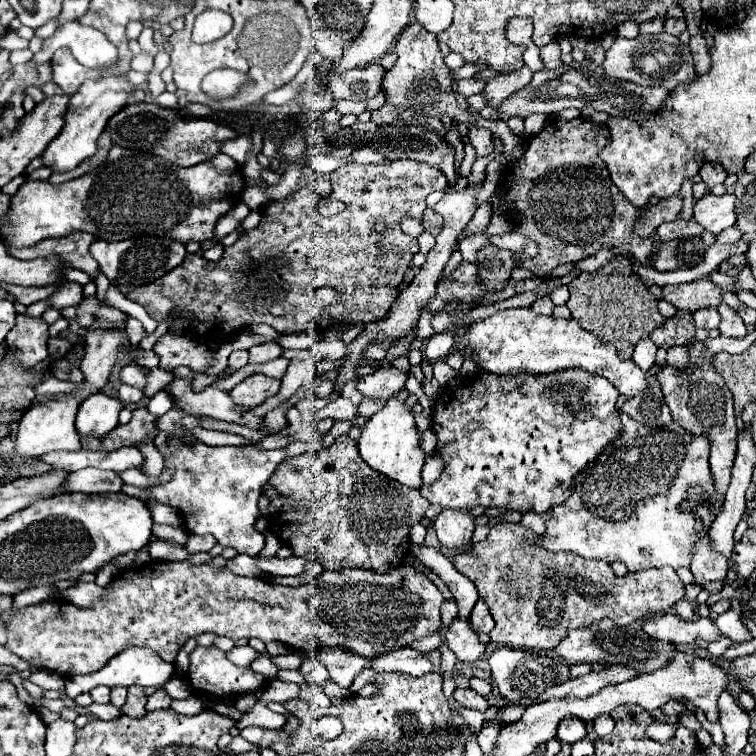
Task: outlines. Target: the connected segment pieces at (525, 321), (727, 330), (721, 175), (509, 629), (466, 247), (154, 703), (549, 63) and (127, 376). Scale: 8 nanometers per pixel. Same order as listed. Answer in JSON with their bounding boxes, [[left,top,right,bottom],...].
[[464,308,648,398],[718,304,746,338],[700,164,728,190],[452,522,684,650],[460,234,490,262],[146,690,172,712],[540,40,562,68],[120,364,146,388]]

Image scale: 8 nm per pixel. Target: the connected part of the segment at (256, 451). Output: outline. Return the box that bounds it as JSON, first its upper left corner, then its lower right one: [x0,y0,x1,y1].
[122,438,316,556]

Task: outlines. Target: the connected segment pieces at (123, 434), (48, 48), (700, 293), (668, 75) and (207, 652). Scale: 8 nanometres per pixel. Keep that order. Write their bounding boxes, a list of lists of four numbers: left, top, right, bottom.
[[82,408,156,450],[32,20,118,70],[662,278,720,310],[602,32,696,90],[188,646,264,698]]

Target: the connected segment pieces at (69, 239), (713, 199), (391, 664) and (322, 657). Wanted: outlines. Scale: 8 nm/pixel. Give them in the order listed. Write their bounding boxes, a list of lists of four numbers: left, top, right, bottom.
[[8,232,98,278],[694,194,736,234],[370,648,434,676],[318,648,368,688]]

